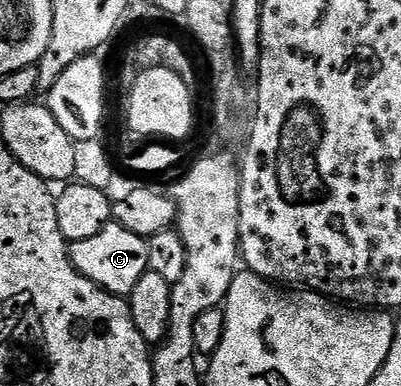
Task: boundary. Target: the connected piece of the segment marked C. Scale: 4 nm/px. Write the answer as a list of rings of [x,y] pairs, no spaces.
[[[114,222],[106,224],[101,234],[93,234],[93,238],[85,238],[85,242],[71,244],[71,264],[85,278],[89,278],[114,296],[130,297],[131,291],[141,282],[141,278],[151,268],[151,245],[144,237],[133,234],[133,230],[125,230]]]

